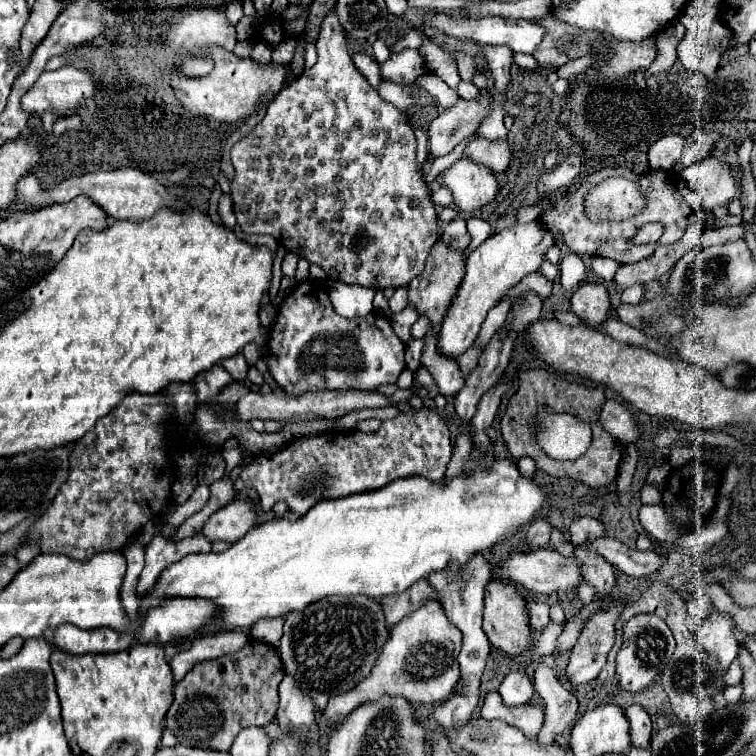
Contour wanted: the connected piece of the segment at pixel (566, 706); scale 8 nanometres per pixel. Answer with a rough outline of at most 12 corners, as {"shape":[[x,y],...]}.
{"shape":[[545,662],[533,688],[545,700],[543,746],[575,722],[579,702]]}

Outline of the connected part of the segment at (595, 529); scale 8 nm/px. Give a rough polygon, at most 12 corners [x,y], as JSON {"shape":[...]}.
{"shape":[[577,518],[569,526],[570,542],[581,545],[605,535],[595,518]]}

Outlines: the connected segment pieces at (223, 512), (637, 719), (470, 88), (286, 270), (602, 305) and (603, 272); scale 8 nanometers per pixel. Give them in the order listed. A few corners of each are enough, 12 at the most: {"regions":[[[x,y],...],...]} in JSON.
{"regions":[[[233,500],[199,530],[211,542],[237,542],[255,526],[247,500]],[[641,706],[625,708],[631,742],[651,744],[651,718]],[[459,82],[457,94],[463,100],[475,100],[479,88],[471,82]],[[286,251],[281,264],[282,273],[294,277],[298,254]],[[585,282],[571,310],[589,326],[609,316],[603,284]],[[601,256],[591,258],[597,276],[613,278],[619,262]]]}

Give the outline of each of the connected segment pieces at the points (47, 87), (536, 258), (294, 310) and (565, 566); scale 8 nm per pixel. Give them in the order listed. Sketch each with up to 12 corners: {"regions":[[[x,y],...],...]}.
{"regions":[[[73,66],[43,72],[21,98],[23,112],[55,120],[97,98],[93,78]],[[517,224],[467,258],[439,332],[461,356],[499,298],[541,268],[555,234]],[[305,280],[267,366],[287,394],[377,390],[405,370],[385,316],[343,318]],[[539,548],[511,554],[503,578],[537,594],[583,582],[575,556]]]}

